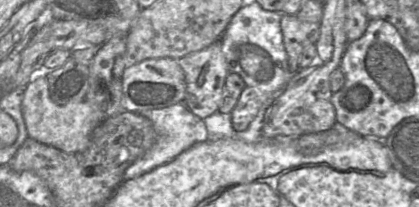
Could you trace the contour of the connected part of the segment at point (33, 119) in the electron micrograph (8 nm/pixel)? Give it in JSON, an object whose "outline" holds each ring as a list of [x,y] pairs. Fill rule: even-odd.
{"outline":[[[46,77],[27,84],[21,108],[29,138],[68,153],[85,150],[93,130],[106,118],[102,106],[89,103],[85,99],[66,105],[56,104],[50,97]]]}

